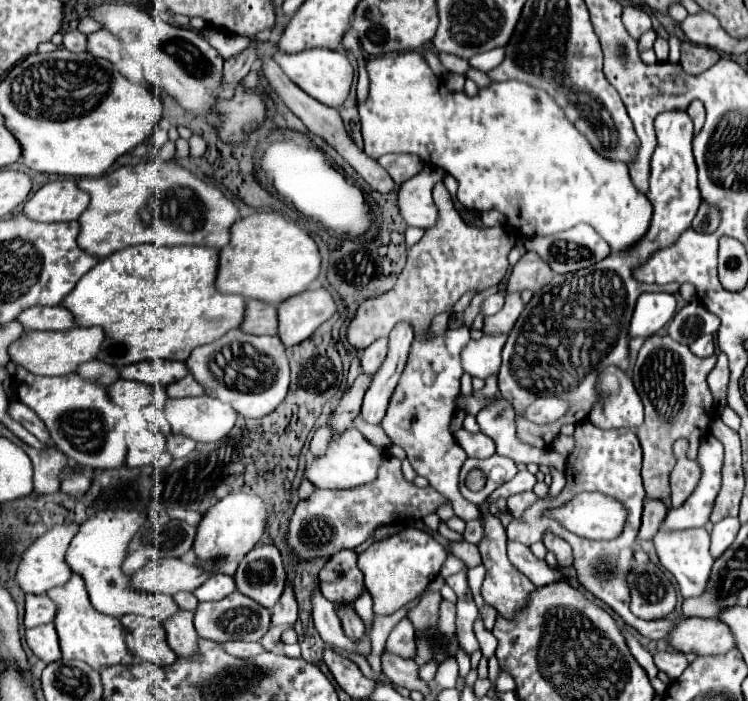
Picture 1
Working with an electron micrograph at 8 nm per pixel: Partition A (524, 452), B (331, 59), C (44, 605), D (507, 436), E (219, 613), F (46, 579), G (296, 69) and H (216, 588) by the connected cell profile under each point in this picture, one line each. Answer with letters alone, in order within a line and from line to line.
A D
B G
C
E
F
H

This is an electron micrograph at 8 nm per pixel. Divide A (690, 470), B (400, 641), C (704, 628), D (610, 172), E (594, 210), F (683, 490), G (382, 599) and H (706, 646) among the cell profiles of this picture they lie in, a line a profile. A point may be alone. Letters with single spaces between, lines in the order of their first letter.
A F
B
C H
D E
G

